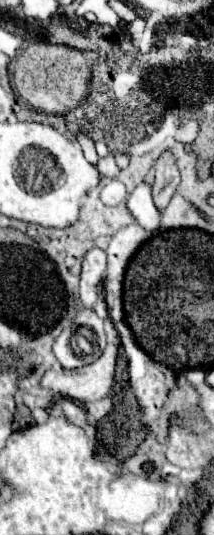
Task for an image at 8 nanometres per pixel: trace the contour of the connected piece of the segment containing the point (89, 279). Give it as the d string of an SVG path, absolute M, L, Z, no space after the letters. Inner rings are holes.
M93 248L87 252L83 260L81 272L81 302L91 310L105 310L105 290L103 290L103 274L107 268L107 256L101 248Z

